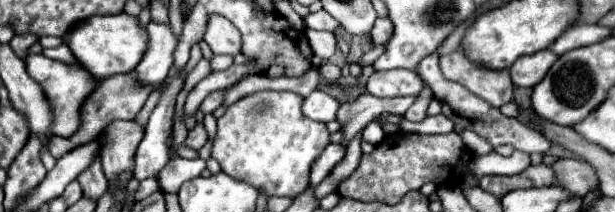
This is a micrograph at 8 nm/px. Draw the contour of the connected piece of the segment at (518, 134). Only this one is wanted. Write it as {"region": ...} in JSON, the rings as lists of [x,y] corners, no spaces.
{"region":[[[432,53],[432,55],[424,57],[414,71],[428,83],[428,87],[434,93],[434,97],[440,99],[443,115],[451,119],[454,123],[461,125],[464,129],[472,129],[480,137],[488,139],[494,147],[504,145],[504,143],[510,143],[510,145],[514,145],[514,149],[524,151],[524,153],[546,153],[550,149],[550,143],[548,143],[548,139],[542,133],[538,133],[536,129],[520,123],[518,119],[504,117],[498,109],[494,109],[492,105],[488,105],[486,101],[482,101],[474,93],[470,93],[466,87],[462,87],[462,85],[458,85],[454,81],[448,81],[442,75],[440,67],[438,67],[438,53]]]}

